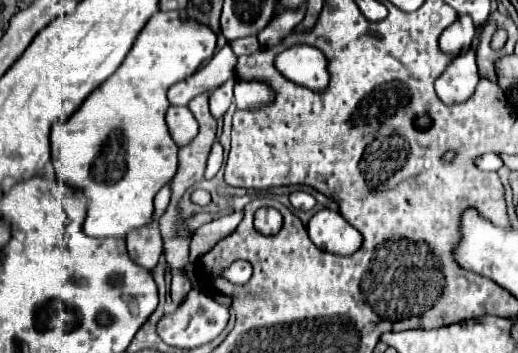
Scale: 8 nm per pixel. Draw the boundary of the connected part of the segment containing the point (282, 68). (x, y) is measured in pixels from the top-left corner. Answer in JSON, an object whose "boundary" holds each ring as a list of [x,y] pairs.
{"boundary":[[[295,44],[285,52],[277,54],[275,66],[277,70],[291,82],[305,86],[309,90],[325,90],[329,86],[329,70],[327,70],[325,54],[309,44]]]}

